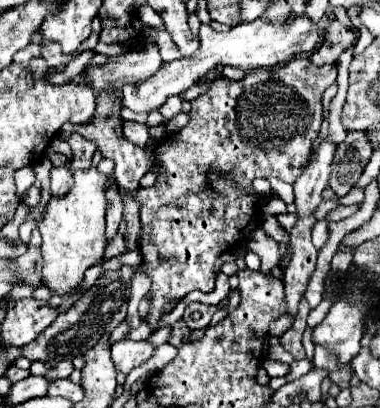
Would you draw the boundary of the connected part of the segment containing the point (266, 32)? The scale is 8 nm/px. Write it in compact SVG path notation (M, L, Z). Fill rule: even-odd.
M295 16L293 24L287 26L273 26L265 22L263 18L257 18L247 24L239 24L227 32L215 32L211 26L201 26L199 28L199 38L201 46L193 56L187 58L177 58L169 64L165 64L155 76L149 80L137 84L137 86L125 86L123 88L123 106L133 110L133 112L149 112L159 108L169 96L181 94L187 88L191 88L201 76L205 76L209 70L219 68L219 66L233 66L239 70L257 70L257 68L271 68L285 64L293 60L293 56L299 54L311 54L319 40L321 40L321 30L315 26L307 16Z

